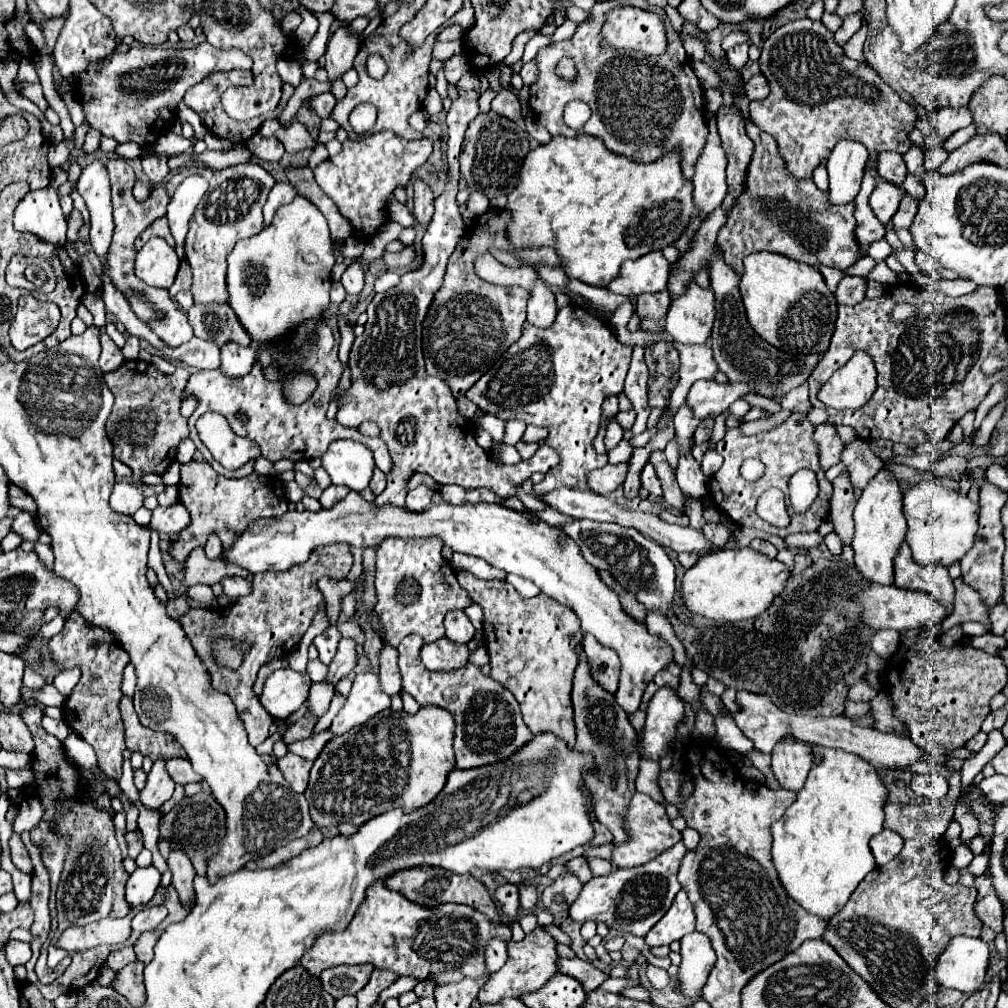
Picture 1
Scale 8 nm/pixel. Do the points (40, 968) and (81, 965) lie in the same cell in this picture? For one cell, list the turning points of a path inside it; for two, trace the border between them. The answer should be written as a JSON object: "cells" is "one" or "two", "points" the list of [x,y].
{"cells":"two","points":[[37,982],[40,982],[42,985],[49,985],[56,979],[59,979],[72,964],[71,957]]}

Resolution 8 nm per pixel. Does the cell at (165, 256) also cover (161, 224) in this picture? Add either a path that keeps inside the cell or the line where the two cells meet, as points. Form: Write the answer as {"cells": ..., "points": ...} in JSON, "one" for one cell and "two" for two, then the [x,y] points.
{"cells":"two","points":[[137,250],[140,250],[151,238],[154,237],[161,237],[163,240],[166,240],[168,242],[168,245],[170,245],[170,247],[174,248]]}

